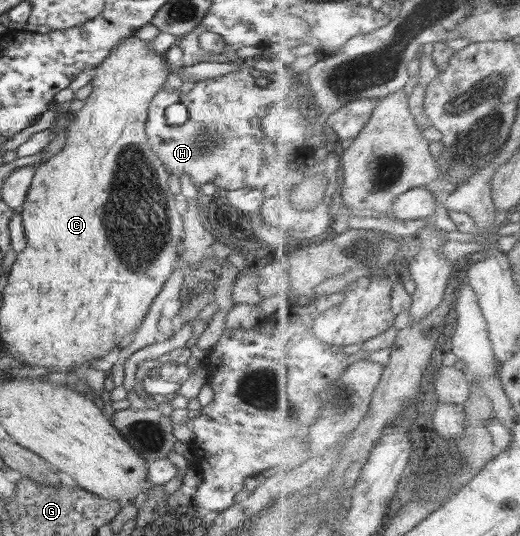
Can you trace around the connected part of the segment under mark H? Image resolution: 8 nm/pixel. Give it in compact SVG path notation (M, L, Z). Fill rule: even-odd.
M241 64L240 70L226 75L197 81L188 93L182 93L181 89L166 91L162 86L151 100L147 112L145 129L149 148L162 161L170 175L188 174L196 186L212 182L222 192L241 188L258 189L263 192L268 201L277 200L281 194L289 195L289 182L297 175L300 167L290 166L290 164L301 162L301 160L292 160L292 155L288 150L280 152L270 142L261 127L261 119L267 114L269 107L273 103L282 105L286 102L286 84L280 84L280 88L272 88L272 80L262 71L248 64ZM176 103L184 104L189 114L186 124L179 127L168 124L165 119L166 108Z

